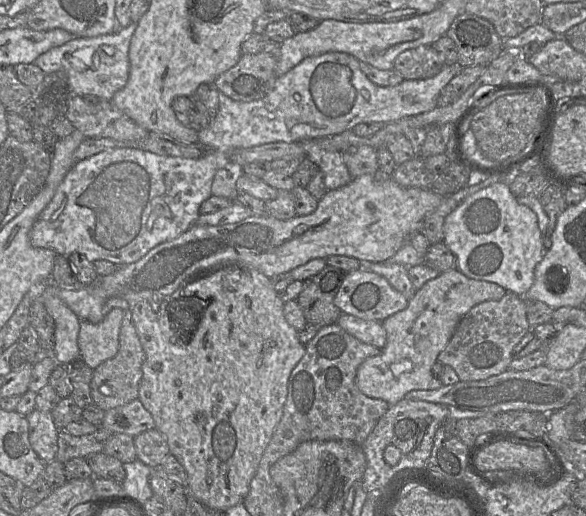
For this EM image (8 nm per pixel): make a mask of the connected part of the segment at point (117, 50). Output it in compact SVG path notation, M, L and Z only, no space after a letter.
M137 23L118 29L114 33L96 37L76 37L64 45L51 48L34 61L46 74L62 72L74 95L95 95L110 101L128 81L130 72L129 47Z

